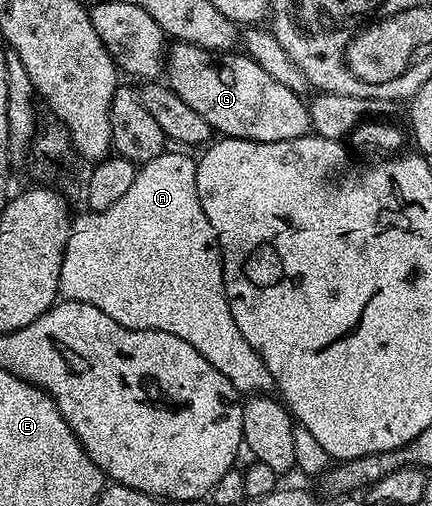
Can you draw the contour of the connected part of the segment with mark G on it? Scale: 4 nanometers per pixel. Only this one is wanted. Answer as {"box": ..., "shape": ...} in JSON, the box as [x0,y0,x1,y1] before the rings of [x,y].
{"box":[166,41,311,141],"shape":[[[177,41],[169,47],[166,56],[166,82],[185,104],[206,118],[207,124],[219,135],[236,140],[286,141],[311,131],[307,103],[301,95],[283,86],[245,53],[227,50],[221,53],[219,62],[216,58],[211,50]]]}

